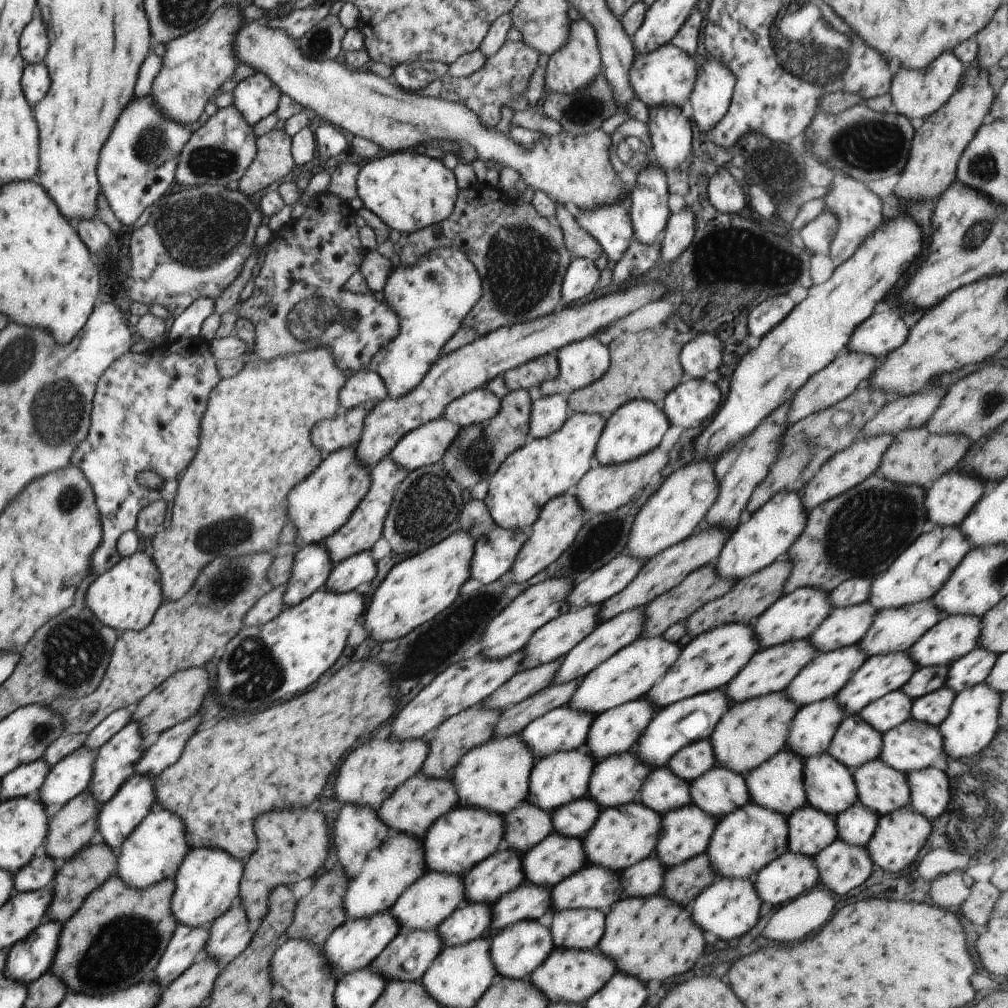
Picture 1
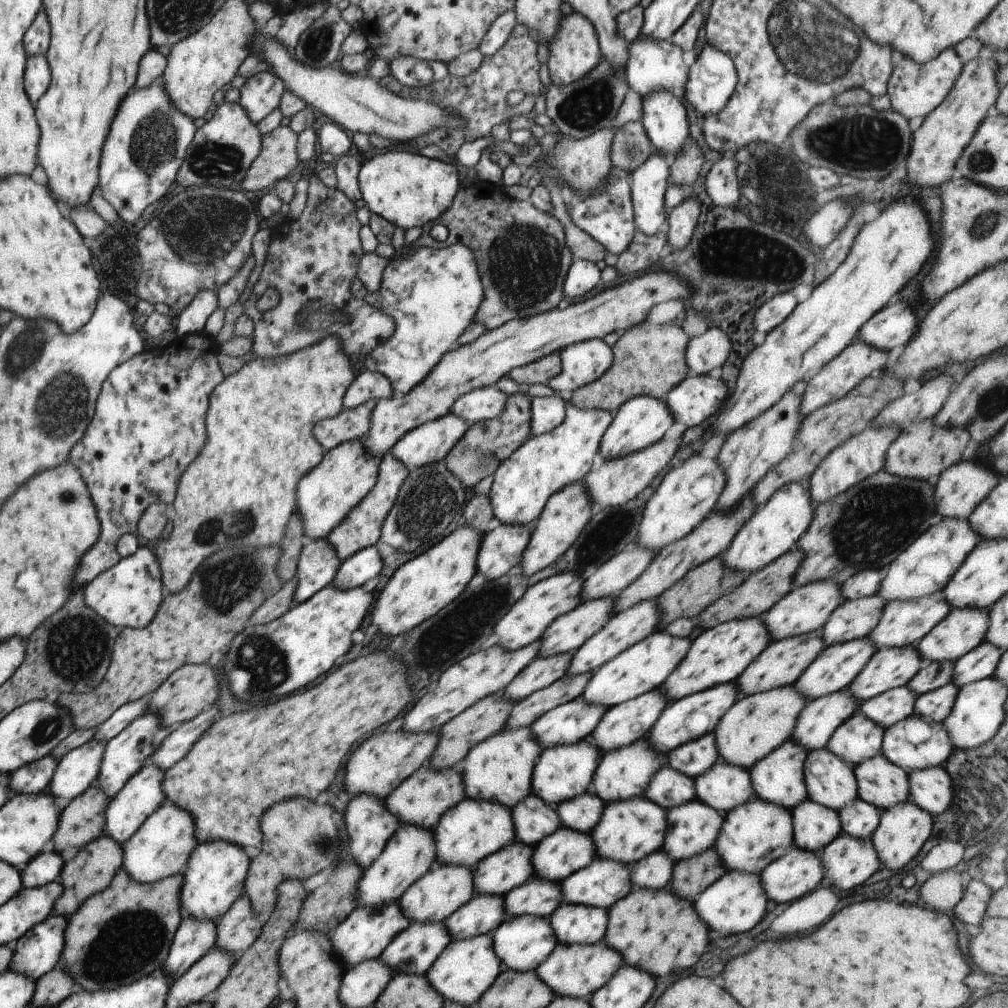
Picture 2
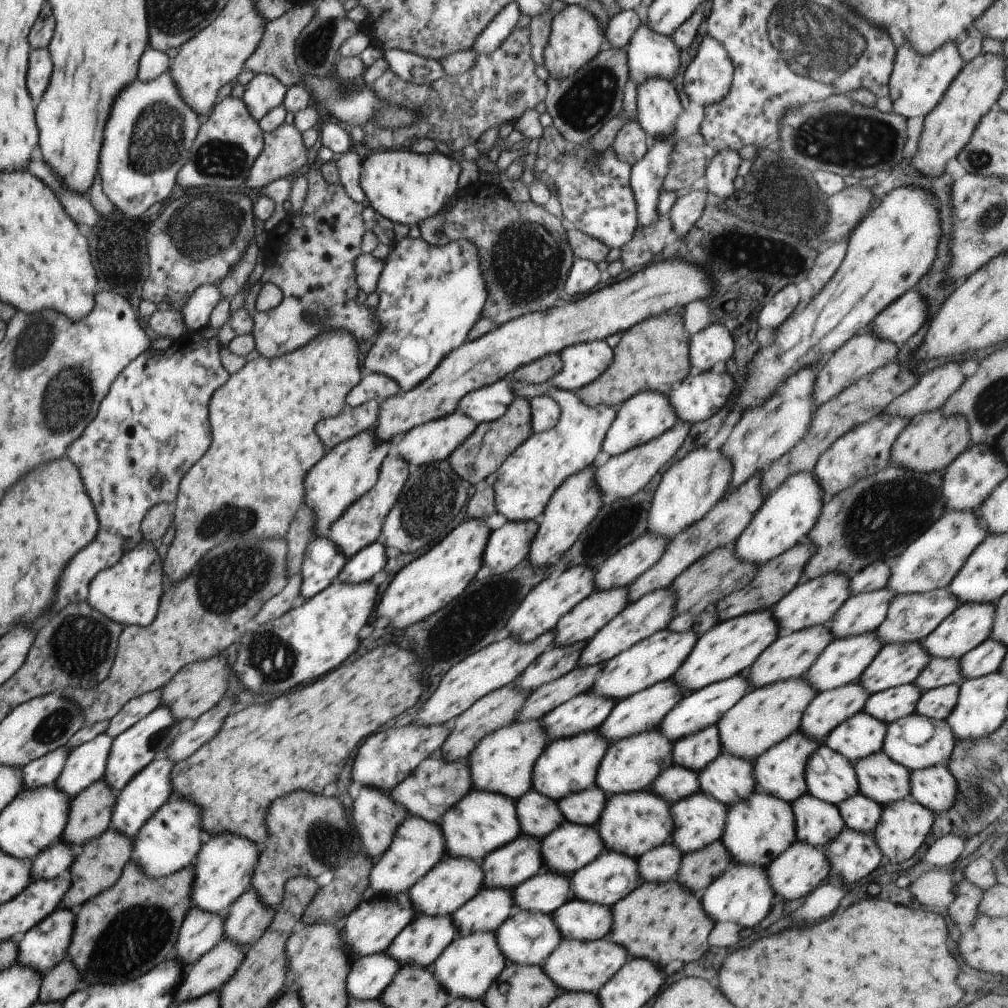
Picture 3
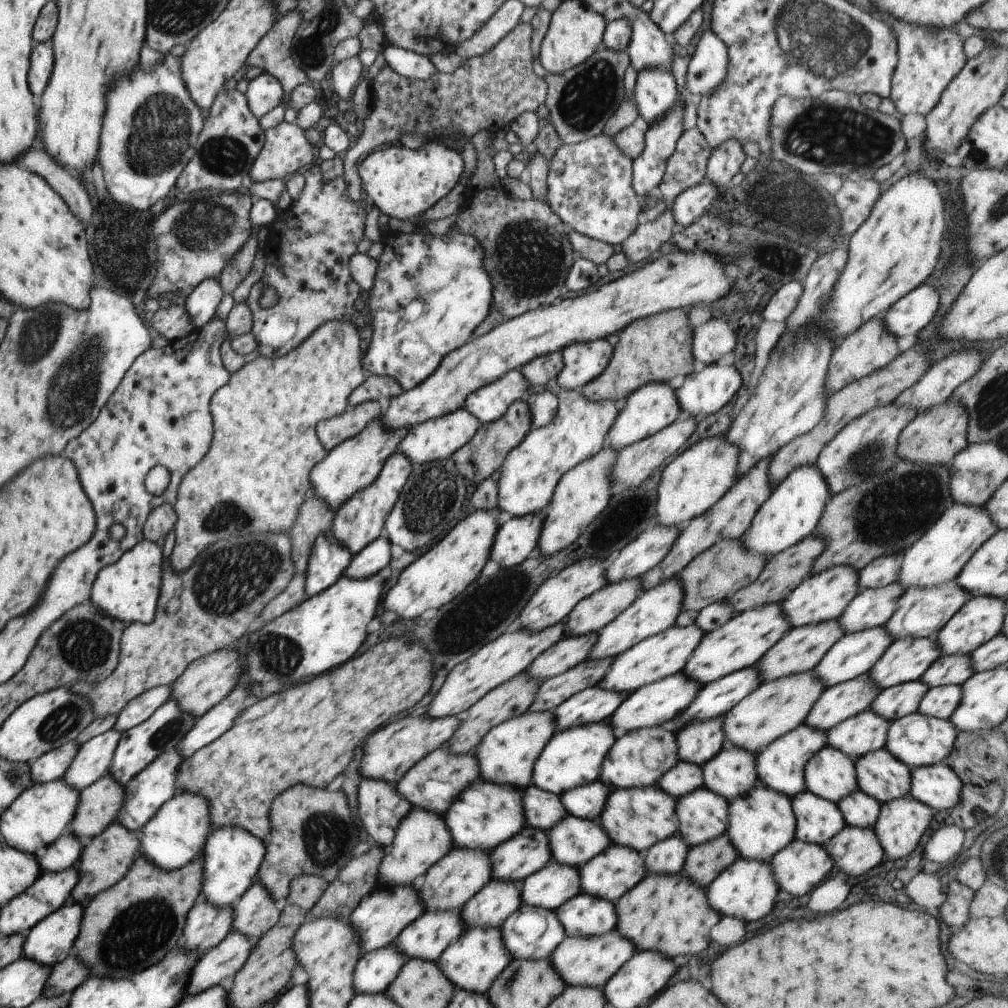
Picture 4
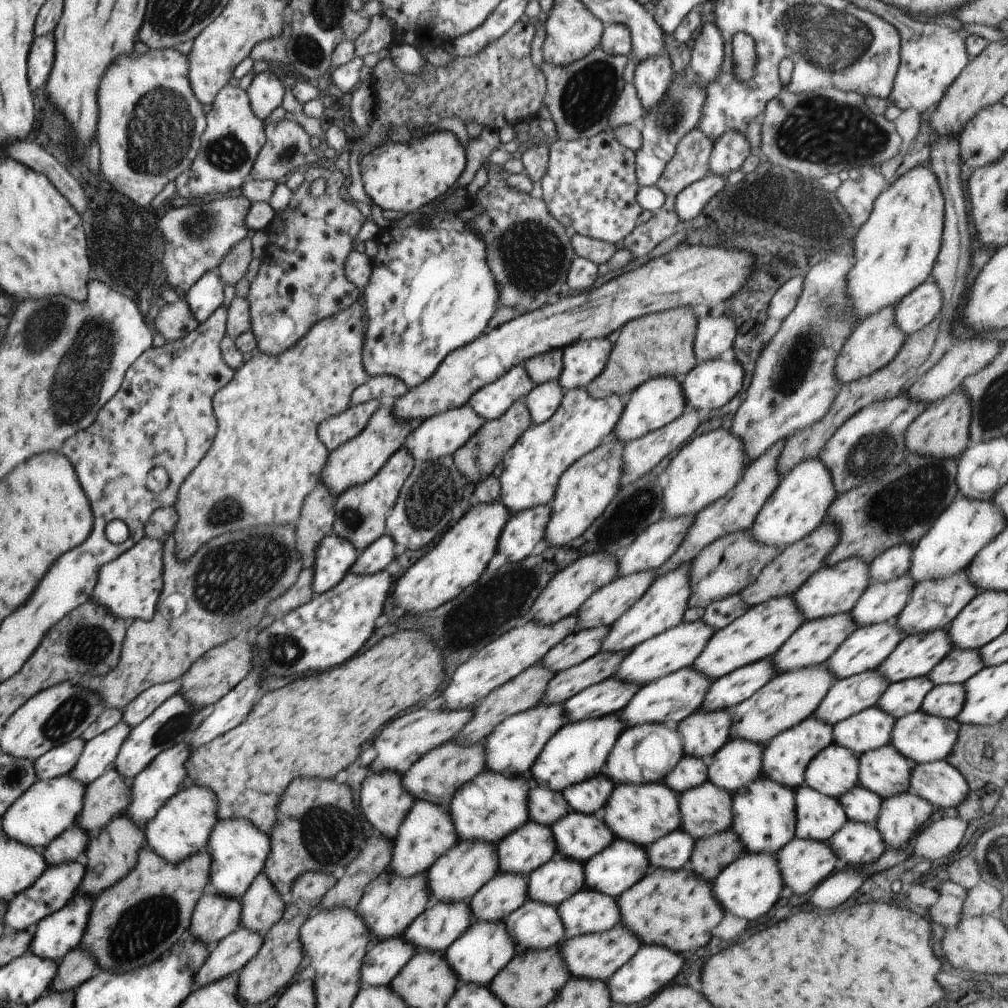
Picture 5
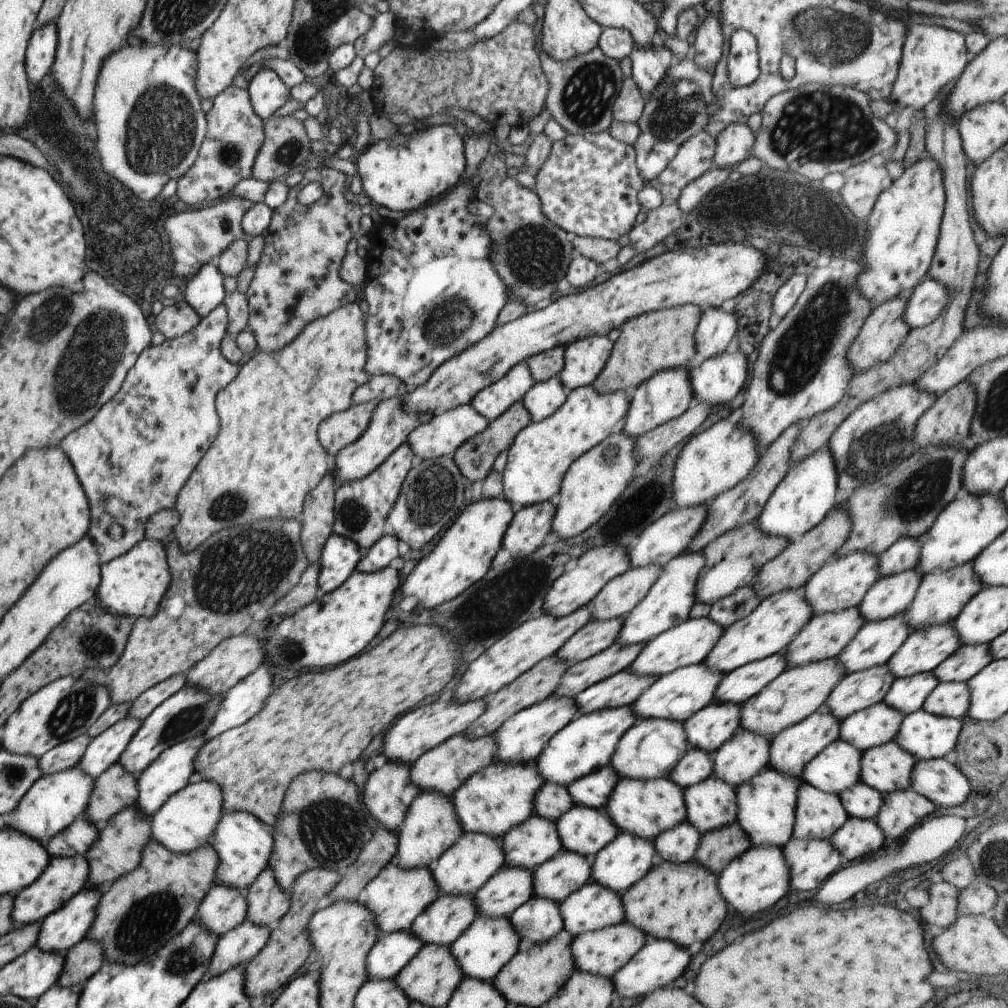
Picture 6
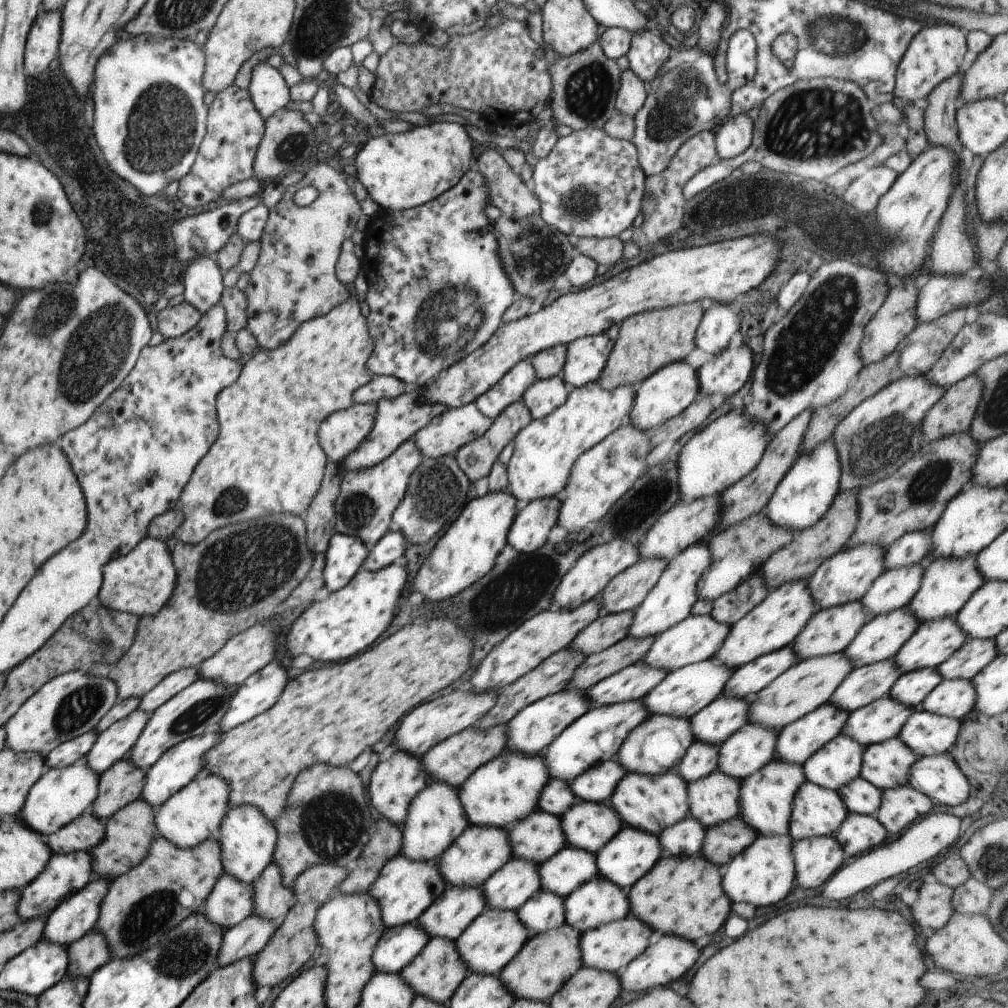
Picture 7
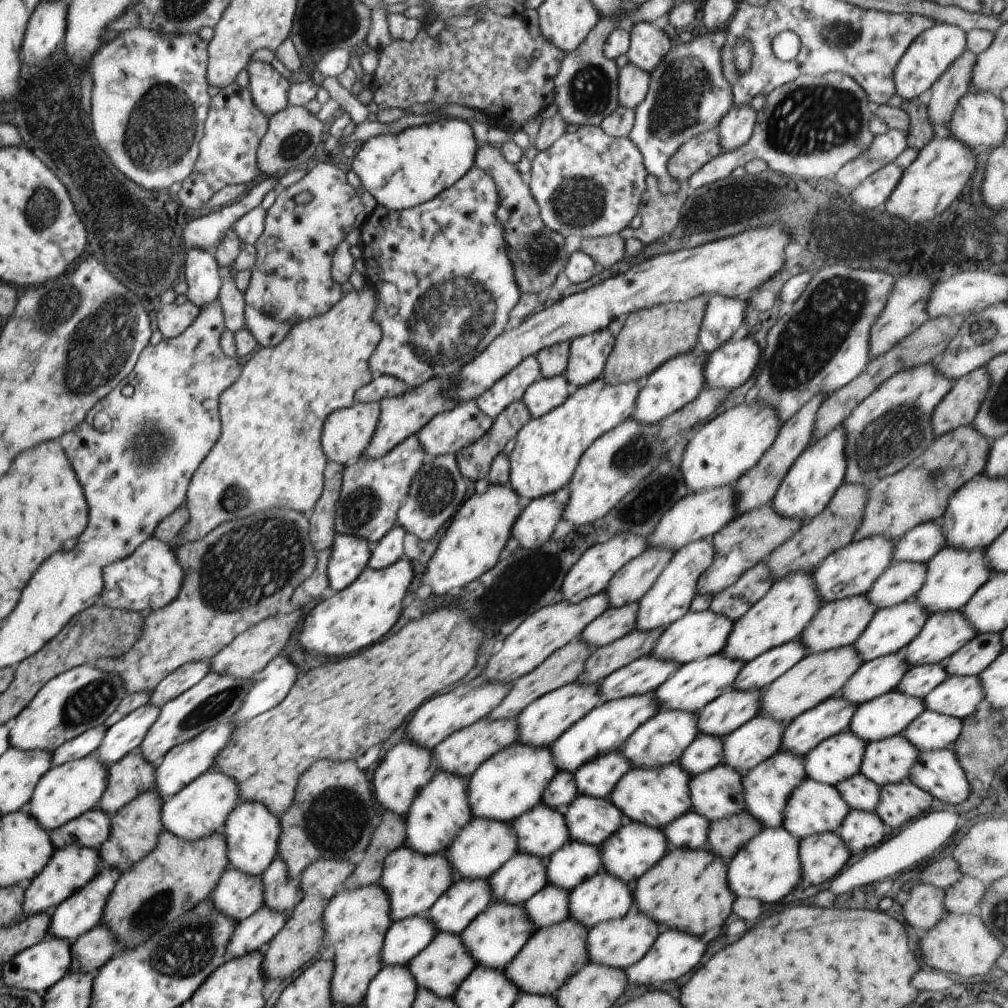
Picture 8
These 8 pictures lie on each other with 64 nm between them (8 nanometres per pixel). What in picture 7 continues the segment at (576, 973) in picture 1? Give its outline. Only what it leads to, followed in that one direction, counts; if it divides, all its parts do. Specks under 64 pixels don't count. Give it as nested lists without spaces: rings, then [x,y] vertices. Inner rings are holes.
[[[630,911],[622,920],[608,922],[608,924],[584,931],[580,939],[582,964],[586,968],[606,970],[606,972],[618,974],[637,956],[644,954],[644,950],[650,946],[650,943],[657,936],[657,933],[648,926],[650,925],[640,922]]]

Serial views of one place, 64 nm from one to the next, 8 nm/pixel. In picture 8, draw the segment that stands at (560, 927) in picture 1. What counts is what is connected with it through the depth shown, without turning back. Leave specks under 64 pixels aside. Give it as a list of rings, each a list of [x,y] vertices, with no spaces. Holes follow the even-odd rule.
[[[603,870],[574,888],[569,896],[570,918],[588,929],[600,922],[622,918],[634,906],[629,887]]]

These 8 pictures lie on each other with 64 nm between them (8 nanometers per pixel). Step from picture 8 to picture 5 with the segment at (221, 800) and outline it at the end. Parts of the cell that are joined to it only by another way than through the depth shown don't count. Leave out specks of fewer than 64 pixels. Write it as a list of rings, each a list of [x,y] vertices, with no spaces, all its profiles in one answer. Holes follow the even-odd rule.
[[[192,783],[182,790],[182,794],[178,794],[178,798],[174,798],[174,802],[170,802],[170,806],[166,806],[166,810],[162,810],[162,814],[158,814],[158,818],[153,819],[150,826],[144,827],[146,845],[166,862],[180,864],[192,854],[208,849],[210,837],[217,826],[216,796],[210,790]]]

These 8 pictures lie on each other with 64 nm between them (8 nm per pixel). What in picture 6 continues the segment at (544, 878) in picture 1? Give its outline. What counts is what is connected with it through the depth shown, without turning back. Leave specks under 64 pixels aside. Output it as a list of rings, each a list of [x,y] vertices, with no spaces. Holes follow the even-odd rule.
[[[574,806],[555,824],[562,846],[584,856],[590,865],[596,854],[619,833],[618,826],[608,818],[606,812],[588,806]]]

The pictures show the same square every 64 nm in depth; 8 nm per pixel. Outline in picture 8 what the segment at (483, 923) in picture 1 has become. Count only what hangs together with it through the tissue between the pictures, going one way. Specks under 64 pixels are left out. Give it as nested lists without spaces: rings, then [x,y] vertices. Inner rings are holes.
[[[517,852],[489,879],[495,902],[523,904],[548,885],[546,860]]]

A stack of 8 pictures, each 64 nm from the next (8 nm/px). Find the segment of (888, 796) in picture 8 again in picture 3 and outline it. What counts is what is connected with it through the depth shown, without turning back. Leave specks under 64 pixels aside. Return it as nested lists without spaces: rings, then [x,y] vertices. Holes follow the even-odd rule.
[[[911,797],[894,802],[883,807],[877,827],[873,830],[881,854],[886,856],[892,864],[900,864],[912,858],[916,850],[924,844],[926,836],[934,824],[934,814],[926,806],[914,801]]]

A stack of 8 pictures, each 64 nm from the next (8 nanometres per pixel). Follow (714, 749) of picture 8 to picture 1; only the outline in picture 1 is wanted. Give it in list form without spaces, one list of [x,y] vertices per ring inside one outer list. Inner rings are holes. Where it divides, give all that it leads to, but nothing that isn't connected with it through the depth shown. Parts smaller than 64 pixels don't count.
[[[662,766],[650,773],[644,782],[642,790],[642,804],[650,810],[664,815],[671,810],[691,804],[690,783],[678,778],[669,766]]]

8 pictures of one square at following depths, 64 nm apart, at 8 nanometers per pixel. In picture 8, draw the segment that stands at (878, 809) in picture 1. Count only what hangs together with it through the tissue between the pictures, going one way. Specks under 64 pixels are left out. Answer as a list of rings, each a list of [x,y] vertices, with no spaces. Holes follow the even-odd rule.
[[[902,734],[867,744],[860,773],[879,788],[909,779],[919,751]]]

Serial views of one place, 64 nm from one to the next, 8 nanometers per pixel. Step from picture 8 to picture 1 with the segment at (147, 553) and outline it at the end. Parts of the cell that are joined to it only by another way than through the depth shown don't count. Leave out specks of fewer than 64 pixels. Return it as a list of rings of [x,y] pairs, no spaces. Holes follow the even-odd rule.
[[[137,550],[132,556],[122,557],[108,572],[97,576],[86,591],[85,603],[104,626],[110,626],[119,633],[124,630],[138,631],[152,622],[162,604],[162,591],[157,564]]]

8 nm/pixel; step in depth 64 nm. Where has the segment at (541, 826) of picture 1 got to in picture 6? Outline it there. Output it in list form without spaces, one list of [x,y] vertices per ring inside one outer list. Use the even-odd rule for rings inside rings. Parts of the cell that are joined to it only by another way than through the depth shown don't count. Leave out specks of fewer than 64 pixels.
[[[552,782],[544,783],[534,796],[534,812],[554,822],[573,805],[567,787]]]

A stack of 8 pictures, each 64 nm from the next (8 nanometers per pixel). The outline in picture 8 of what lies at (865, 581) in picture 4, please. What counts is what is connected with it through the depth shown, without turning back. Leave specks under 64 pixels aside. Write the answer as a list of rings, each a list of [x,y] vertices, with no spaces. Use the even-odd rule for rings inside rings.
[[[928,522],[906,532],[895,542],[892,563],[914,562],[928,564],[945,547],[940,522]]]

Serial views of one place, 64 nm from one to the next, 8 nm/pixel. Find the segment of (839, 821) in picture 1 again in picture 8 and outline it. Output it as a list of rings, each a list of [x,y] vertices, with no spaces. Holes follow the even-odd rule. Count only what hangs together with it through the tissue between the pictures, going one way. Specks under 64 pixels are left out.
[[[861,773],[844,780],[835,788],[850,809],[872,813],[877,810],[881,790]]]

